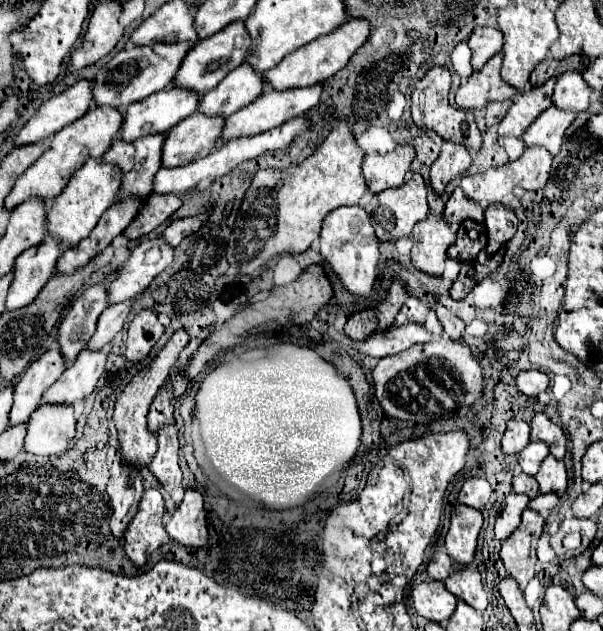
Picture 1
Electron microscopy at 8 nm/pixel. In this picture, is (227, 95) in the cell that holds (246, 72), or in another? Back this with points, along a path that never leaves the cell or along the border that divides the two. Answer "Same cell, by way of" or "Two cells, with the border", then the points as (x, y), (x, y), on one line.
Same cell, by way of (232, 81)

